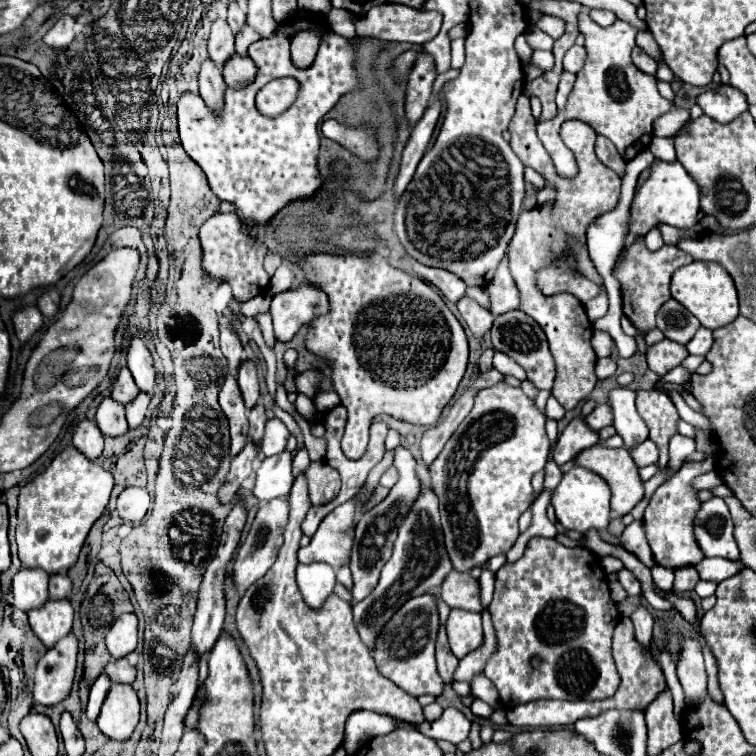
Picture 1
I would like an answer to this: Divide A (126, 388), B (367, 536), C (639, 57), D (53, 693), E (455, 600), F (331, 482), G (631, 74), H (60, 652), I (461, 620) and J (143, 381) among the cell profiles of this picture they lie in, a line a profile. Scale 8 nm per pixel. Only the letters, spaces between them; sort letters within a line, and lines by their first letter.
A
B
C
D H
E
F
G
I
J

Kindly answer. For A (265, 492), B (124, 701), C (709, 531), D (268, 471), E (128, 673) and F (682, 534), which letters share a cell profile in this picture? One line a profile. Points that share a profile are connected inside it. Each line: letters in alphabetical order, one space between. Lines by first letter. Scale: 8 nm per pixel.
A D
B
C
E
F

